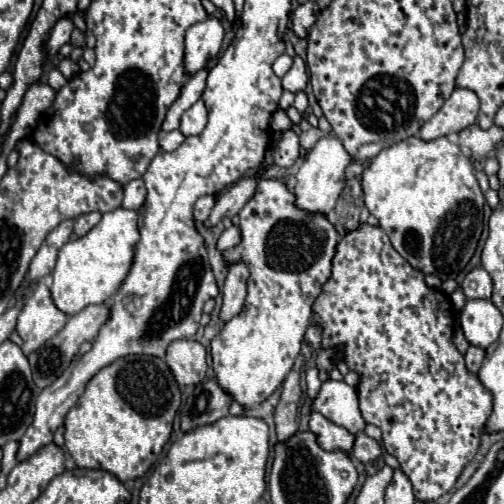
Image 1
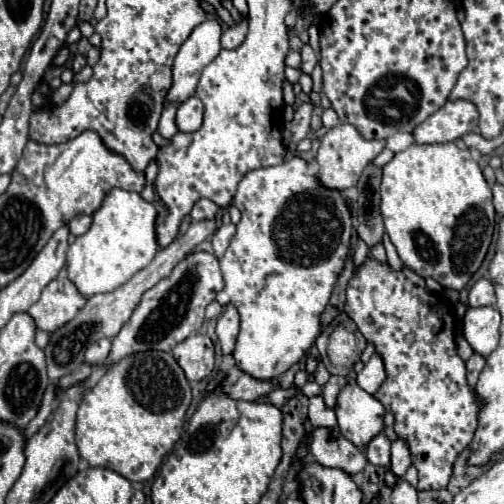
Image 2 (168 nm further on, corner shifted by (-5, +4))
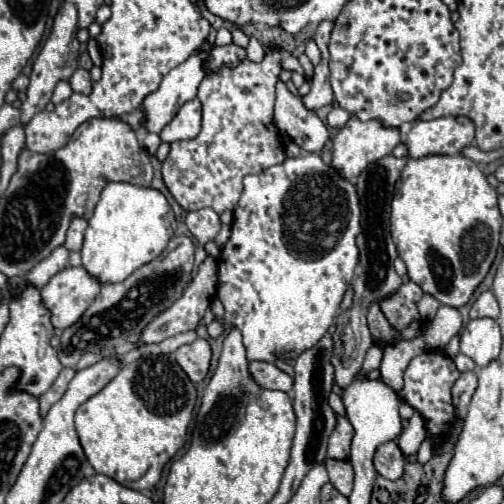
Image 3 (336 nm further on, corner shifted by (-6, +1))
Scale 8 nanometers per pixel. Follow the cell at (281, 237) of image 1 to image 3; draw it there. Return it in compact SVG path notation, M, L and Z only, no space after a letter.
M304 153L292 159L284 159L284 163L274 165L262 173L256 175L246 175L244 179L244 191L242 197L238 201L238 205L234 207L234 221L232 221L232 235L226 241L226 245L220 251L218 257L218 287L216 287L216 295L222 301L226 313L224 313L224 321L232 323L232 327L240 329L242 337L244 337L244 347L248 353L248 361L270 361L274 363L282 351L306 351L310 347L314 347L324 333L328 331L328 327L334 323L336 317L336 309L344 297L344 293L350 289L352 279L354 279L354 269L358 265L358 247L356 247L356 235L362 231L360 227L360 199L356 193L356 187L344 179L332 165L324 163L320 153Z

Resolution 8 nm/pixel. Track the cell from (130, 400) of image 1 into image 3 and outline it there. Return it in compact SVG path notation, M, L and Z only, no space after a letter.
M146 355L124 365L100 393L80 405L74 423L96 473L122 481L120 485L128 489L144 491L160 481L164 465L184 447L194 407L196 387L174 355Z

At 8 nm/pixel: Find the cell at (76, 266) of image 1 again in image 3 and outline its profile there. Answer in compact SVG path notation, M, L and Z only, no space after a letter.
M108 183L88 221L84 247L80 251L82 265L90 275L98 277L100 283L120 283L142 263L156 259L174 233L174 211L158 189L138 187L132 183Z

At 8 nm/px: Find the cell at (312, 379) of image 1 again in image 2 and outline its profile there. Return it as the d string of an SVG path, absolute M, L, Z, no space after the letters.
M311 396L309 398L309 422L311 426L329 426L333 428L333 436L337 436L337 420L335 420L335 412L333 408L327 408L321 396Z

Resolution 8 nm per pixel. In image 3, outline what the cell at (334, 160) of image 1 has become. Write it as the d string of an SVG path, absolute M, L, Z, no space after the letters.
M356 115L350 117L350 121L338 131L334 137L334 151L332 151L332 167L336 167L346 179L352 179L360 175L372 161L378 161L392 153L392 149L400 143L400 129L398 127L384 127L382 121L360 121Z

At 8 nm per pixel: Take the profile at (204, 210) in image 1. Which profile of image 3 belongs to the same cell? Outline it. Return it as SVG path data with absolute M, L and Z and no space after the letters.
M212 209L190 211L186 215L186 227L204 245L206 241L210 241L210 239L214 239L218 235L218 231L220 231L220 217Z

